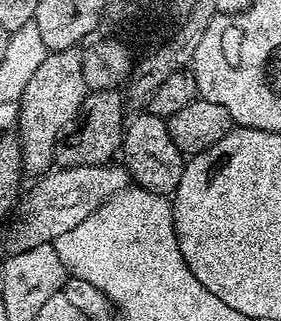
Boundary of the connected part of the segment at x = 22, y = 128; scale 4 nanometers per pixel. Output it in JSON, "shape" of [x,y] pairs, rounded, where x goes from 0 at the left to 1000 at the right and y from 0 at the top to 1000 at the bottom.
{"shape":[[[249,146],[228,159],[171,165],[160,190],[146,190],[146,206],[117,224],[103,265],[89,265],[89,290],[60,315],[68,324],[60,417],[71,445],[82,449],[82,530],[100,548],[125,545],[121,551],[139,551],[185,530],[196,508],[203,439],[285,368],[295,318],[317,290],[302,227],[295,224],[295,174],[299,162],[281,146]]]}

